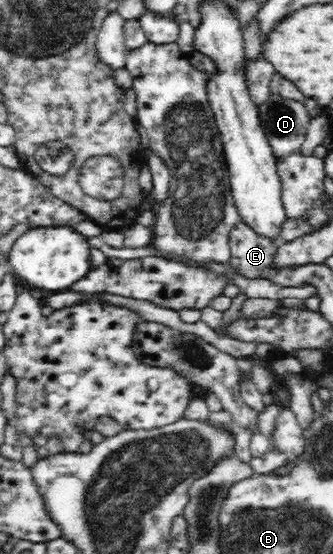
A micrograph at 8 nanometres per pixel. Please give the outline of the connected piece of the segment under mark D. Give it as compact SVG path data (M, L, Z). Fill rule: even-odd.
M269 89L263 103L256 105L258 119L274 154L289 155L306 140L312 119L304 102L293 101Z

